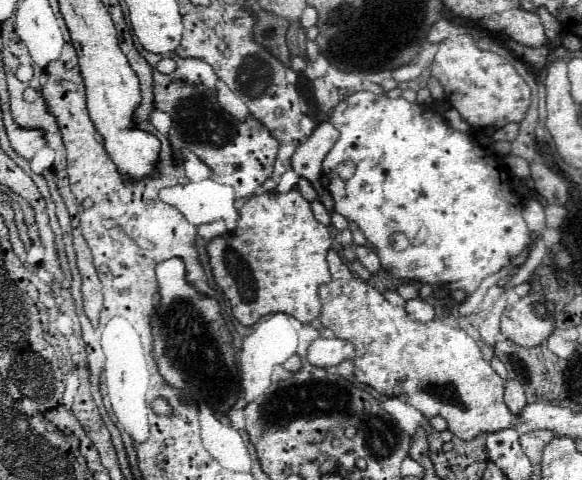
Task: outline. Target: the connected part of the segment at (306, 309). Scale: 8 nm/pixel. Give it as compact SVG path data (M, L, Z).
M298 190L288 194L264 192L252 196L242 208L232 234L208 244L214 280L228 296L234 316L252 326L260 316L284 312L300 322L320 316L318 286L330 282L326 254L332 248L330 228L316 222L310 202Z

